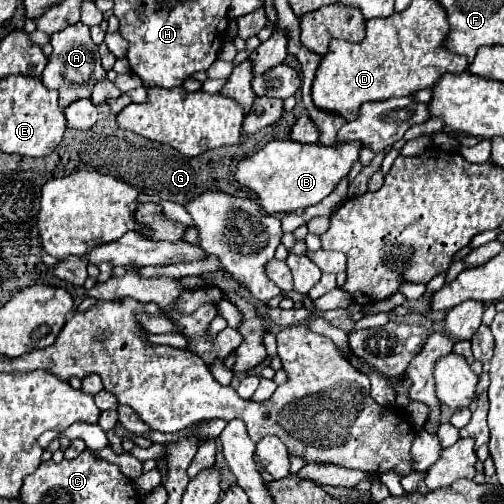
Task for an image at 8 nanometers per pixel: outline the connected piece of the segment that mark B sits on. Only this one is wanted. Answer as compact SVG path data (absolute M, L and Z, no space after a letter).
M270 141L260 151L240 161L234 177L240 185L246 185L260 197L260 205L266 213L294 213L316 205L330 195L360 159L360 151L362 143L338 143L324 147L320 143Z

